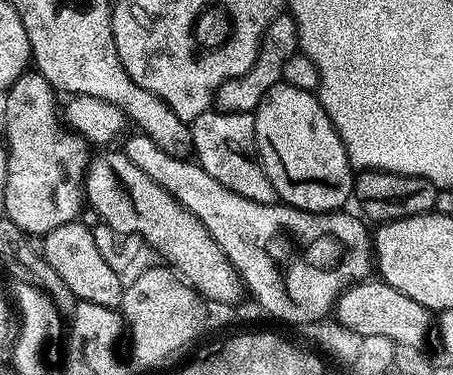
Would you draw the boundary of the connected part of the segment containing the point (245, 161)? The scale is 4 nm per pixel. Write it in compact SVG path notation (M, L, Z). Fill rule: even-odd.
M206 110L197 119L191 120L190 147L191 150L196 150L195 162L199 163L202 169L206 169L206 173L210 173L210 177L214 177L214 181L222 181L222 185L226 185L226 189L234 189L234 193L238 193L238 197L246 197L246 201L274 203L277 202L276 190L274 185L270 185L270 177L266 177L264 167L260 163L260 157L256 154L255 120L256 116L252 113Z

